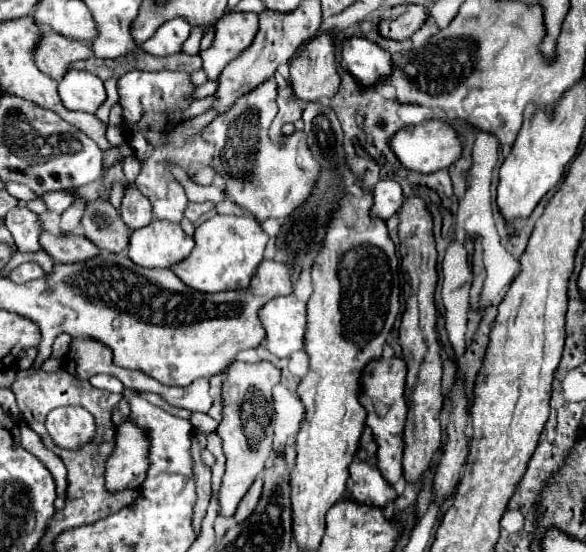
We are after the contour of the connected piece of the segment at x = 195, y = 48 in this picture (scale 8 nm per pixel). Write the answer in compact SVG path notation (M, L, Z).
M197 26L195 32L189 34L189 38L185 40L185 44L181 46L183 54L199 54L199 38L201 38L201 28Z

